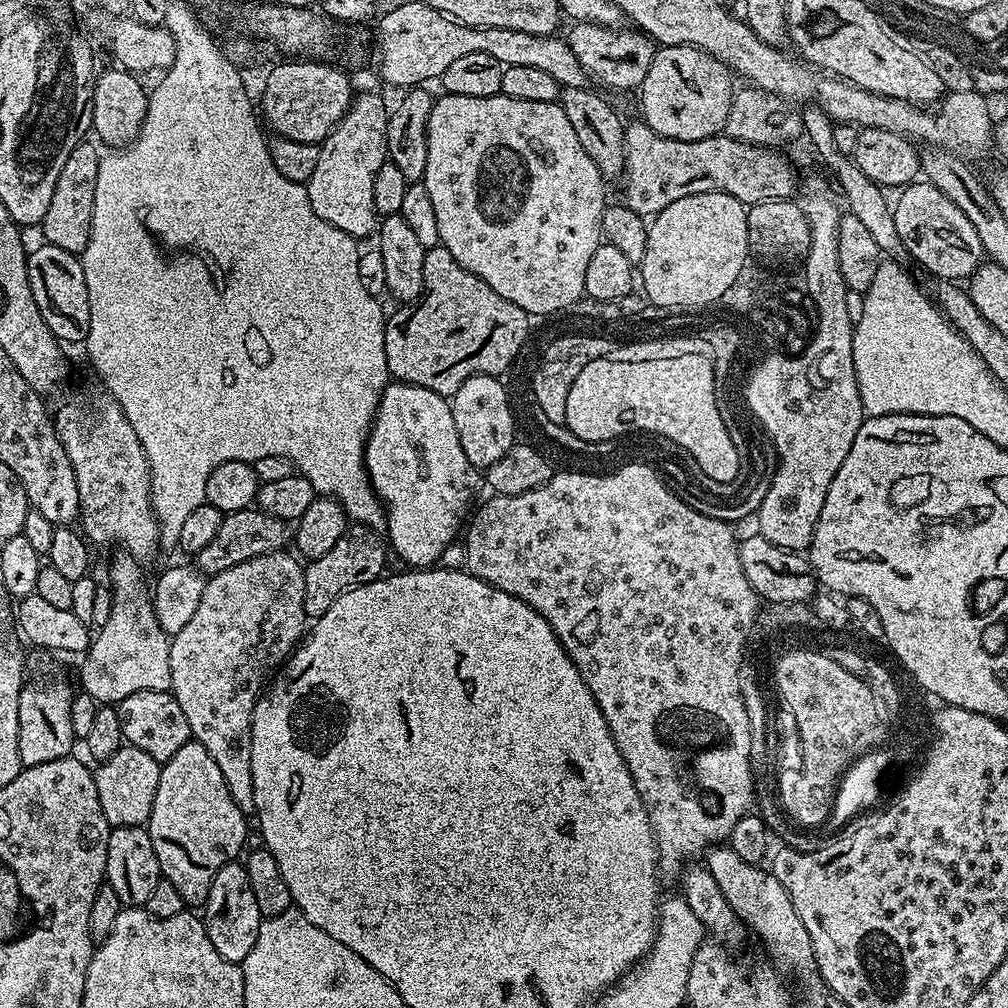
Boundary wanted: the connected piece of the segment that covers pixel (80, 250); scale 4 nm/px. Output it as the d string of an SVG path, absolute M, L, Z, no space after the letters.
M85 138L78 146L74 146L74 150L70 150L70 158L66 158L62 174L58 174L54 198L50 198L50 210L46 210L42 225L43 239L47 243L62 246L62 250L77 254L83 254L90 242L90 226L94 218L94 186L98 182L98 166L102 155L101 149L95 146L91 139Z

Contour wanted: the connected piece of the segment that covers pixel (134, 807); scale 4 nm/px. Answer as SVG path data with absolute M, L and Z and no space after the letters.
M131 746L122 747L110 758L99 761L94 772L96 789L98 802L102 802L102 814L106 814L109 826L121 828L147 825L150 810L154 810L154 794L158 794L161 767L157 760L146 754L146 750Z

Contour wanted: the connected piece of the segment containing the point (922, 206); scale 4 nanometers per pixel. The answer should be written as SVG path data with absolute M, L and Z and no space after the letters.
M917 182L907 185L897 196L900 197L894 200L892 213L894 226L898 226L898 238L902 238L909 257L926 271L941 276L939 279L944 282L964 282L985 263L978 230L974 230L970 218L966 218L942 190L927 182Z

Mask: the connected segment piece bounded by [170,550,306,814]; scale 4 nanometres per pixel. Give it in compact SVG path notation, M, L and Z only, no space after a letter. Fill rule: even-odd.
M281 550L268 556L250 558L250 562L238 562L238 566L230 566L230 570L222 570L217 576L207 577L202 590L202 602L198 602L194 618L190 618L190 622L186 622L186 626L182 626L182 630L171 637L172 697L178 706L182 706L186 722L190 722L192 739L206 746L206 754L218 762L218 770L222 770L222 778L226 778L226 790L230 790L230 798L234 798L238 810L246 814L255 813L256 810L254 774L250 774L250 734L254 706L266 687L266 681L288 659L306 632L305 565L295 555L287 556L286 553Z

